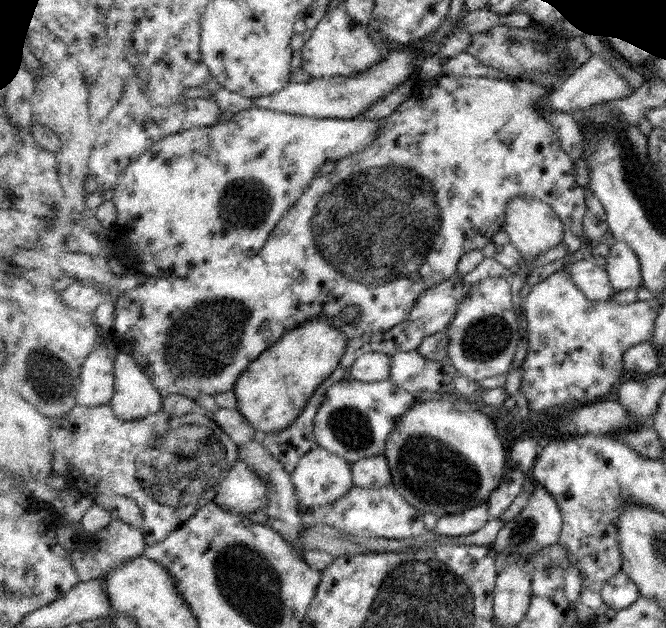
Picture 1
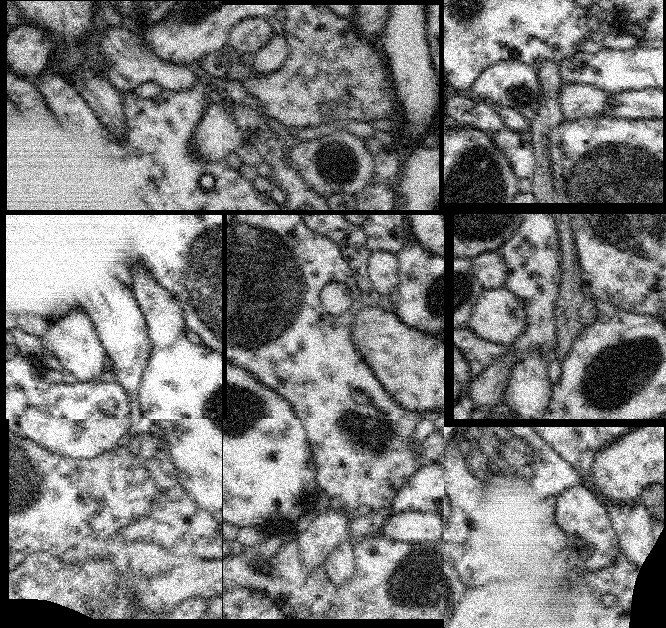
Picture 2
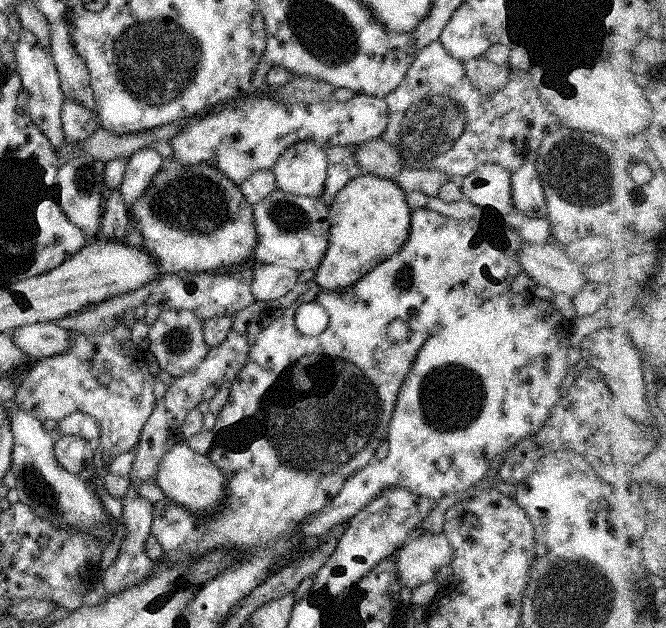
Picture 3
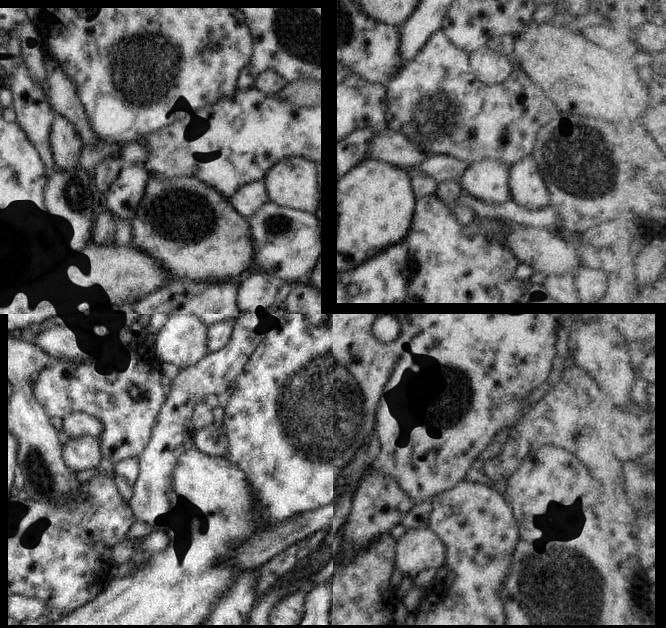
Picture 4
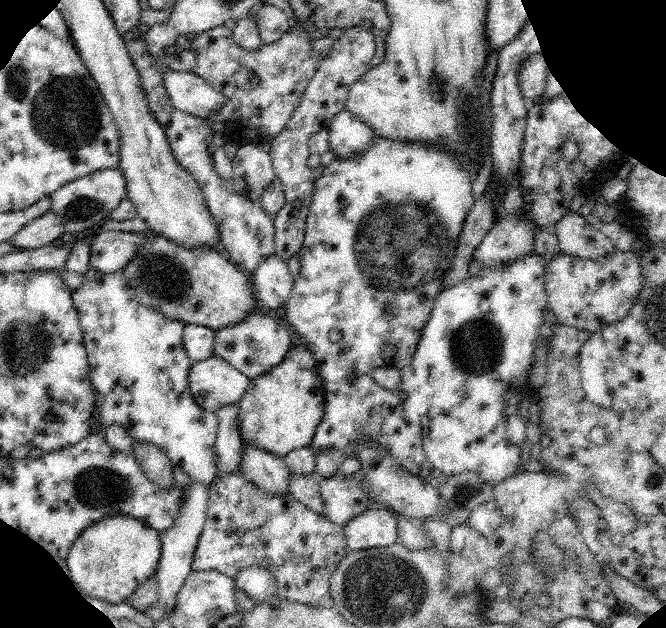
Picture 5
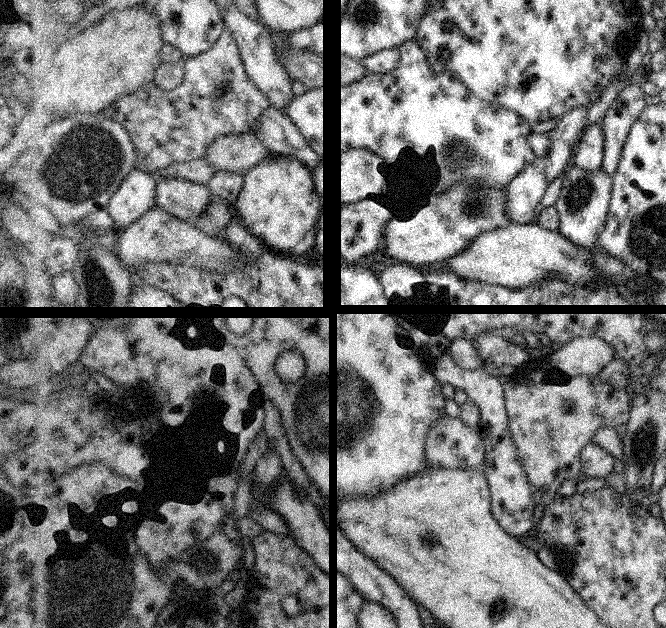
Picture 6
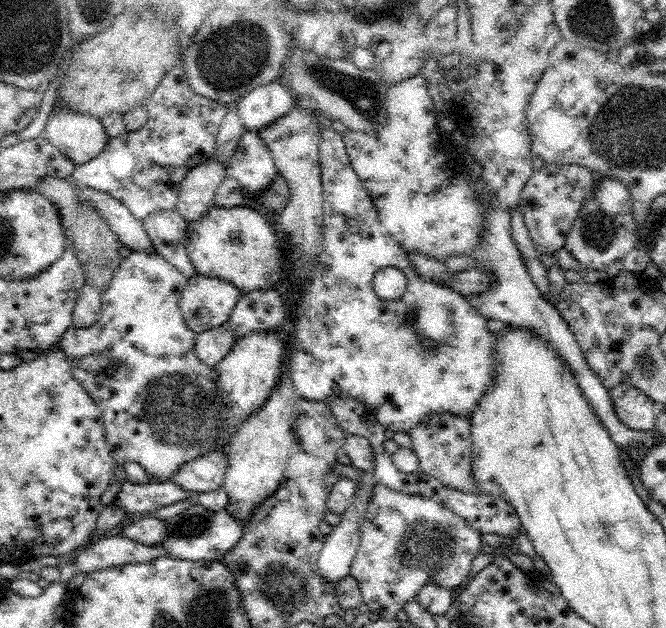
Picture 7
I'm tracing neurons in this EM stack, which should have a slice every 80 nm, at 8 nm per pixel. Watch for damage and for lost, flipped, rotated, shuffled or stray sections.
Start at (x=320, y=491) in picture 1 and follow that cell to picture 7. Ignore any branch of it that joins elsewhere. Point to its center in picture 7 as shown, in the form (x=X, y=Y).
(x=207, y=302)

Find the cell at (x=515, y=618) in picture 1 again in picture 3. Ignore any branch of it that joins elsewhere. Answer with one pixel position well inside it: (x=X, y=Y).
(x=78, y=124)

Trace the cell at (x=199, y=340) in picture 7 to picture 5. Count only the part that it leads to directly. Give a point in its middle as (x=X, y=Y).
(x=198, y=340)

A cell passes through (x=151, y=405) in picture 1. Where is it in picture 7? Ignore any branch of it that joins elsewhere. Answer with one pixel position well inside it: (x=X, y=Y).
(x=251, y=166)

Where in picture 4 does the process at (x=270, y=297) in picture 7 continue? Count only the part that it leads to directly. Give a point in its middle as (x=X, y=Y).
(x=287, y=243)

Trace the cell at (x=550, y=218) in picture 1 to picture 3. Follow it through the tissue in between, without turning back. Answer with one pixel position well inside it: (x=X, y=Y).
(x=189, y=479)

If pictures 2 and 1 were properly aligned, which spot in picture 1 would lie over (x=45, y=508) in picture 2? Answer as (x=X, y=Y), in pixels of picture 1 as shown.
(x=157, y=0)

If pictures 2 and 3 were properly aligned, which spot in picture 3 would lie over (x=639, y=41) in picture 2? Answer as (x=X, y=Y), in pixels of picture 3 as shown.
(x=8, y=68)

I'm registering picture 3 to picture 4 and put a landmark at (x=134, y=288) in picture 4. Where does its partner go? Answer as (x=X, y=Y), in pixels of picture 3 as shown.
(x=146, y=281)

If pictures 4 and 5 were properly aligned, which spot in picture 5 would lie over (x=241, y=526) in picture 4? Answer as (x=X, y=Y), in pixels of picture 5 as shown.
(x=429, y=97)

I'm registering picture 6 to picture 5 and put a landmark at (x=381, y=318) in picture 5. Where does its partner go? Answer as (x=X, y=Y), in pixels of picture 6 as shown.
(x=292, y=351)

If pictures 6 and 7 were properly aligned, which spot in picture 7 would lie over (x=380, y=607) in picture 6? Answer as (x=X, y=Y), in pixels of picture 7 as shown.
(x=615, y=410)

